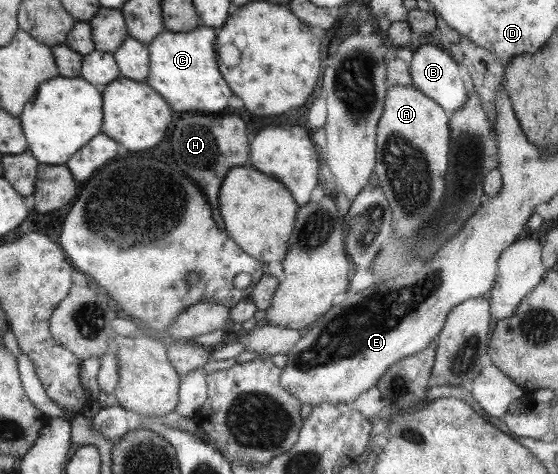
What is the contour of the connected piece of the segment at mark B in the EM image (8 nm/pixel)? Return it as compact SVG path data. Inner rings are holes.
M420 44L412 54L412 59L409 62L410 77L412 78L412 86L417 90L422 91L427 98L432 98L439 106L450 115L459 108L462 108L466 102L467 90L457 74L457 66L455 62L441 52L441 49L435 45Z

